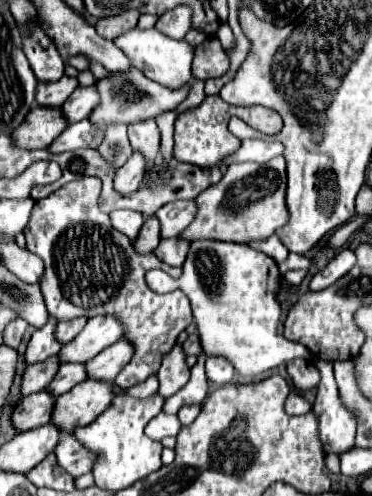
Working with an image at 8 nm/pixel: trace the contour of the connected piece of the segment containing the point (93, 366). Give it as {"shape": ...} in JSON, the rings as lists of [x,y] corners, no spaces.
{"shape":[[[119,339],[119,343],[113,343],[111,347],[103,349],[103,353],[99,353],[87,363],[87,377],[113,381],[119,375],[119,371],[131,361],[133,353],[133,343],[127,339]]]}

